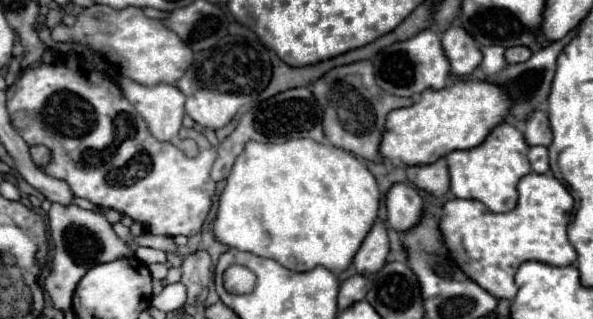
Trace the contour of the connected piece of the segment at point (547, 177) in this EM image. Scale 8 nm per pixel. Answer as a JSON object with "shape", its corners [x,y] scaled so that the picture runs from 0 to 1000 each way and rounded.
{"shape":[[[902,539],[879,558],[872,596],[875,596],[875,633],[862,665],[835,671],[825,665],[815,633],[764,621],[747,646],[747,677],[744,677],[744,727],[750,746],[750,771],[761,809],[771,821],[771,834],[825,922],[855,940],[862,940],[872,922],[872,897],[865,871],[875,828],[889,815],[906,815],[926,834],[963,834],[973,815],[973,790],[956,746],[956,702],[966,665],[966,614],[960,608],[960,596],[933,545],[902,545]]]}

